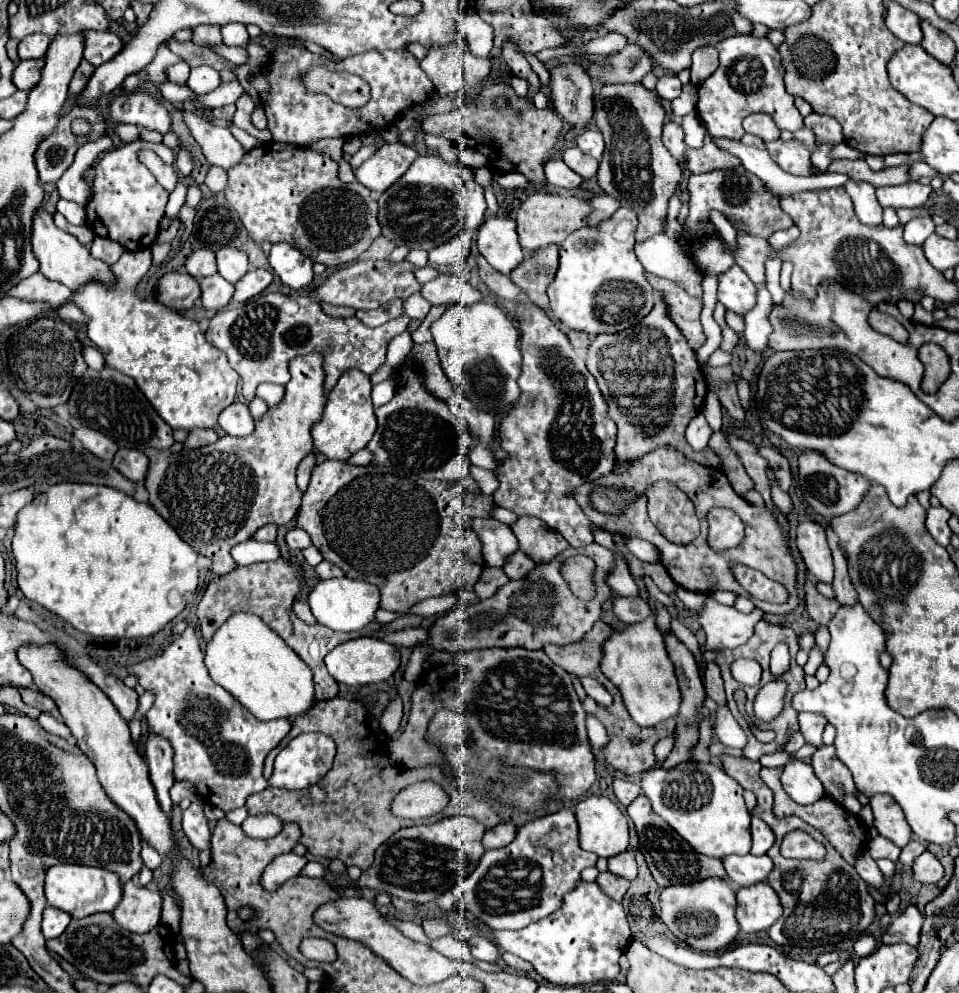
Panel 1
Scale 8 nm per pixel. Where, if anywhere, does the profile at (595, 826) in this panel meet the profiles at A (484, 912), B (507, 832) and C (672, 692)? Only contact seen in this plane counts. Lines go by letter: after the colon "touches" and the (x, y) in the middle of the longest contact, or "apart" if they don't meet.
A: touches (578, 837)
B: apart
C: apart

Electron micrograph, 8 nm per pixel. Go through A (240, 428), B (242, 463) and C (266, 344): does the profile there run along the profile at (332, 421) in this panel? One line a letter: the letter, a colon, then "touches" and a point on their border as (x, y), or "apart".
A: apart
B: touches (315, 423)
C: touches (345, 372)

